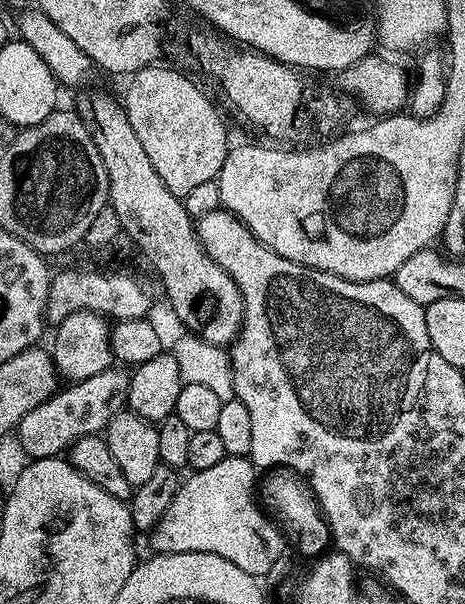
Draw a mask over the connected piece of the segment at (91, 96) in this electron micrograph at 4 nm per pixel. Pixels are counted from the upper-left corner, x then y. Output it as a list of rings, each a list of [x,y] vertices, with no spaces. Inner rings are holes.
[[[83,92],[73,105],[74,111],[83,119],[83,124],[89,130],[97,150],[101,154],[101,162],[105,162],[105,174],[109,174],[109,205],[117,212],[120,226],[125,236],[132,240],[143,251],[143,256],[155,267],[159,280],[163,283],[163,292],[175,311],[175,316],[184,324],[188,333],[199,336],[205,342],[230,346],[235,343],[243,330],[243,295],[237,290],[237,282],[209,258],[209,254],[199,241],[196,221],[188,214],[180,197],[174,196],[161,182],[157,170],[153,170],[153,162],[149,162],[149,154],[145,154],[133,126],[129,126],[127,112],[113,97],[103,92]]]

